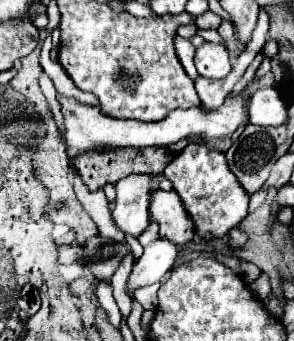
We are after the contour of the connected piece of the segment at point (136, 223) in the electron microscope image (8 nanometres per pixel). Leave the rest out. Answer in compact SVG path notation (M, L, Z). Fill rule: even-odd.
M128 175L120 179L116 189L116 203L112 207L112 217L124 233L140 235L148 225L148 203L152 197L152 177L150 175Z

